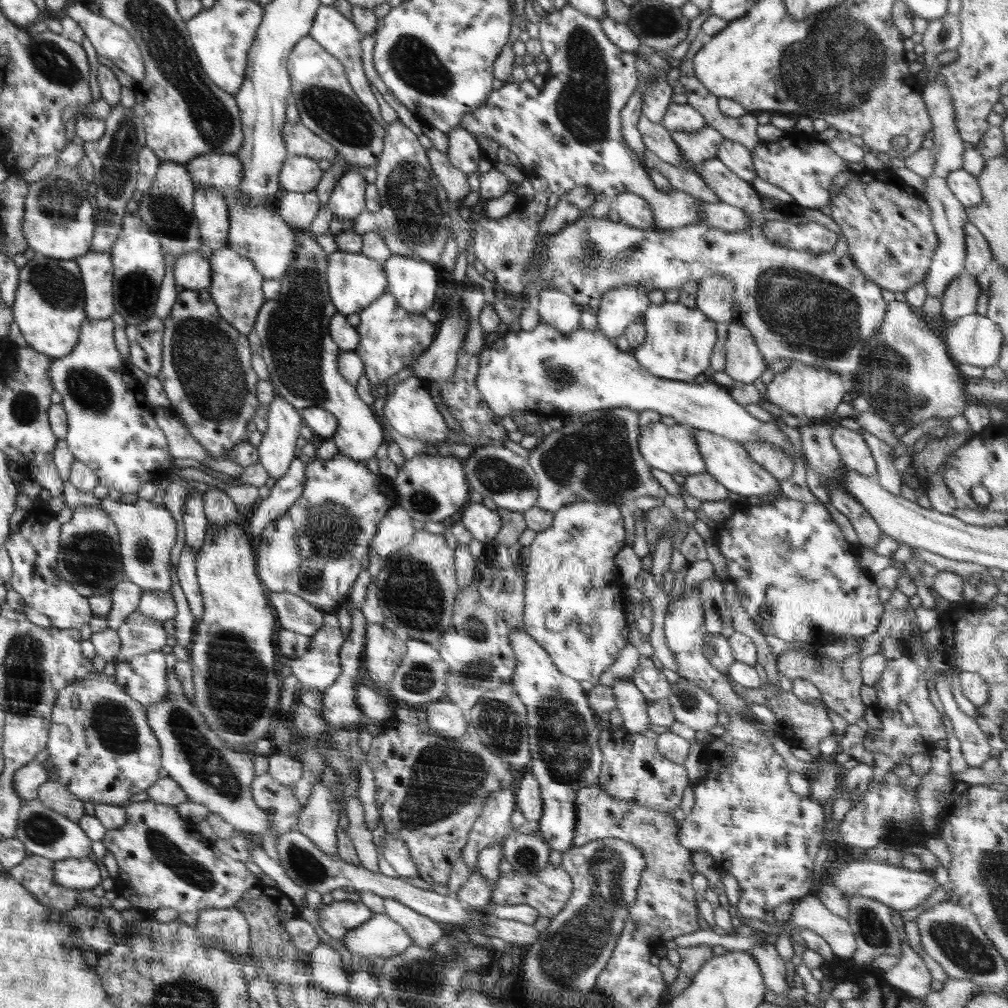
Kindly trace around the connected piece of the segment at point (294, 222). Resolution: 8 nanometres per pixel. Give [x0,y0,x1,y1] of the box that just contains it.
[274,189,319,232]

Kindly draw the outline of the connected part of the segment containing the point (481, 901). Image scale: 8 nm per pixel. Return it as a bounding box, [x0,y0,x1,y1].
[454,872,495,913]

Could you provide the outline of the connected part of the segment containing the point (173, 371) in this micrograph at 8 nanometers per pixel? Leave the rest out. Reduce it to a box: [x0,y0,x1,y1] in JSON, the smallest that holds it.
[157,288,260,458]

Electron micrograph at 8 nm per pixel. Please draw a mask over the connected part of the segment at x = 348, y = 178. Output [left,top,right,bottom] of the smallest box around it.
[327,169,366,220]

